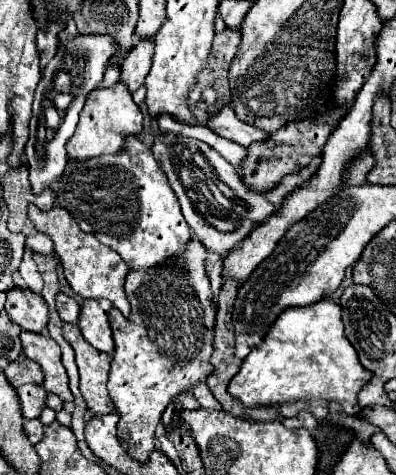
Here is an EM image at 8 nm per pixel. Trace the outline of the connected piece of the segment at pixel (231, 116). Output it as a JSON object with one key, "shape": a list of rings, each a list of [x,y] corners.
{"shape":[[[224,106],[216,116],[210,118],[208,126],[222,138],[228,138],[244,148],[248,148],[252,142],[264,142],[268,138],[268,132],[258,130],[256,126],[250,126],[236,118],[234,110],[230,106]]]}

